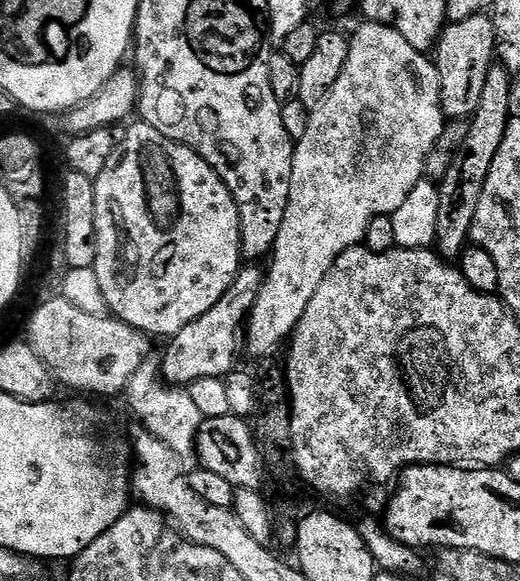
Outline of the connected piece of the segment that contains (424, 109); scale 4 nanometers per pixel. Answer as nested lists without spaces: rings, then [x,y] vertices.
[[[365,21],[363,25],[358,27],[356,31],[351,31],[350,56],[346,56],[346,68],[342,68],[342,76],[338,76],[338,84],[334,84],[334,88],[330,88],[330,96],[326,96],[326,100],[322,100],[322,104],[318,104],[318,108],[311,110],[305,134],[301,138],[295,139],[294,142],[296,151],[290,172],[290,200],[286,204],[286,216],[282,220],[282,228],[278,231],[278,240],[274,244],[270,261],[267,263],[269,266],[268,270],[266,266],[266,275],[260,285],[258,300],[252,311],[248,313],[246,323],[246,350],[247,353],[249,350],[256,357],[256,360],[271,359],[275,355],[272,353],[283,342],[285,345],[291,339],[292,334],[296,331],[298,320],[302,320],[302,312],[306,312],[306,304],[310,304],[314,292],[318,292],[318,284],[322,284],[322,280],[326,280],[326,272],[330,272],[334,260],[338,260],[338,256],[342,252],[346,252],[351,246],[359,246],[363,243],[366,228],[370,228],[370,220],[383,214],[391,216],[395,210],[402,208],[406,196],[410,196],[410,192],[414,192],[414,188],[425,177],[426,160],[430,156],[434,144],[438,144],[438,136],[442,136],[446,125],[442,100],[440,99],[442,88],[435,61],[427,53],[412,47],[403,38],[402,32],[398,32],[381,22]]]

